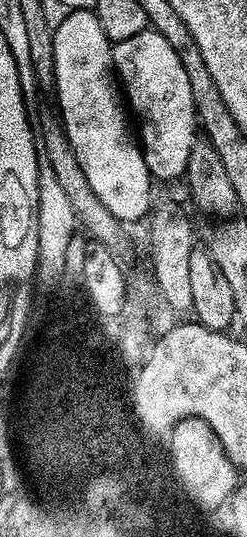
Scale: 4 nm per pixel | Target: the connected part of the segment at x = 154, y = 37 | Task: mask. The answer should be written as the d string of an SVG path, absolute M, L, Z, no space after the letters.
M149 28L138 32L138 36L130 36L130 40L115 43L112 64L123 97L135 121L140 121L138 145L144 152L146 168L156 180L176 178L179 174L181 177L188 169L190 148L198 137L198 121L189 77L177 53L164 36Z

